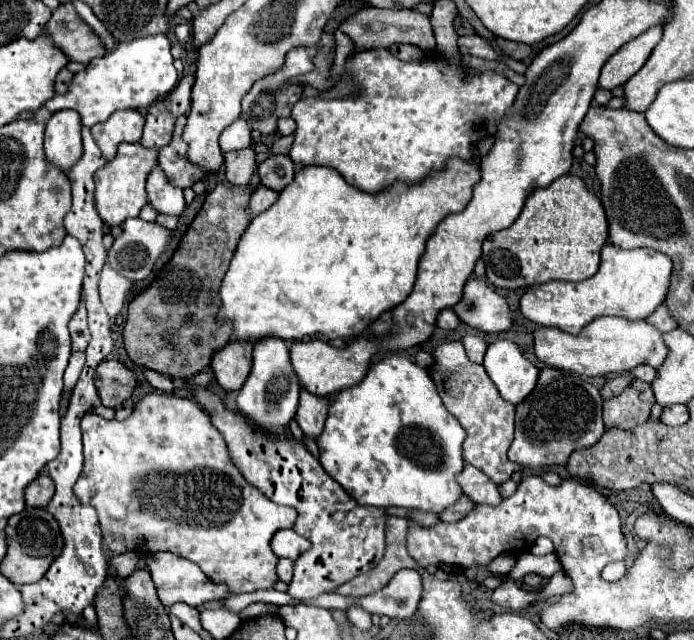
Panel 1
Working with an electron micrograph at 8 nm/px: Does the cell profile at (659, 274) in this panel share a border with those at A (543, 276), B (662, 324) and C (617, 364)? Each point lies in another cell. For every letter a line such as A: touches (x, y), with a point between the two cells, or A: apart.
A: touches (584, 279)
B: touches (654, 309)
C: touches (590, 321)

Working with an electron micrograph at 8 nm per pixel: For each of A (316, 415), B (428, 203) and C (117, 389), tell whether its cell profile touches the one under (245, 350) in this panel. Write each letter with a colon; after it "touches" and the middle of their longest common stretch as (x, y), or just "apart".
A: apart
B: touches (242, 341)
C: apart

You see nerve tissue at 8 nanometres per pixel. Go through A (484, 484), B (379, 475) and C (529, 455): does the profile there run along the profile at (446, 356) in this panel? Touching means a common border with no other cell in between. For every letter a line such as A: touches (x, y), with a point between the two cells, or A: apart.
A: touches (482, 472)
B: touches (449, 413)
C: touches (512, 441)

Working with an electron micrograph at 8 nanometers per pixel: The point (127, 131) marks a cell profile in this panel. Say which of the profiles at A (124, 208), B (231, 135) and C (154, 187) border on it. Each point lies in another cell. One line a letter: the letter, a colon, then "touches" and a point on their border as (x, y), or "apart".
A: touches (118, 145)
B: apart
C: apart

